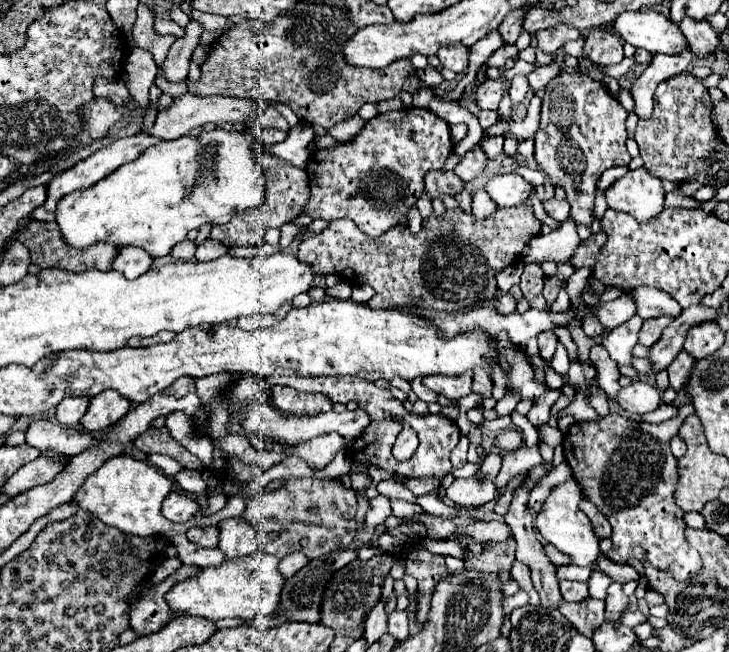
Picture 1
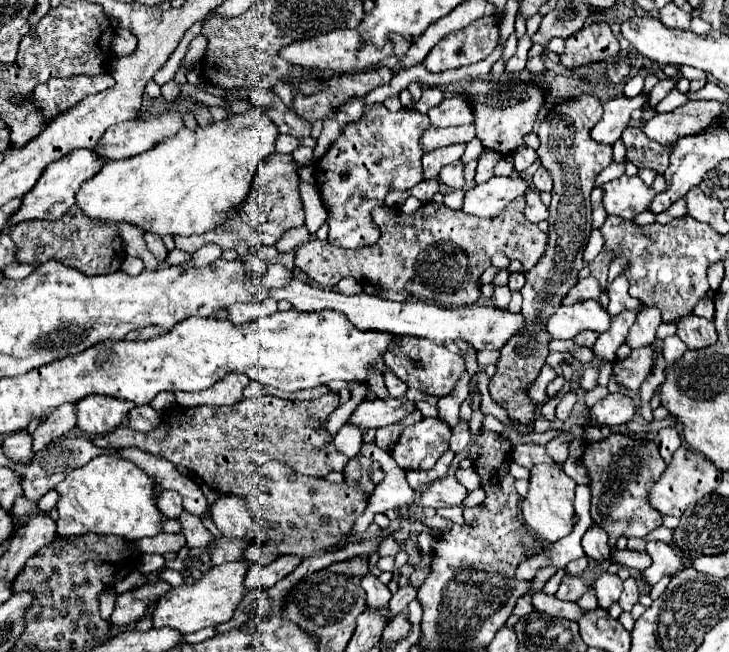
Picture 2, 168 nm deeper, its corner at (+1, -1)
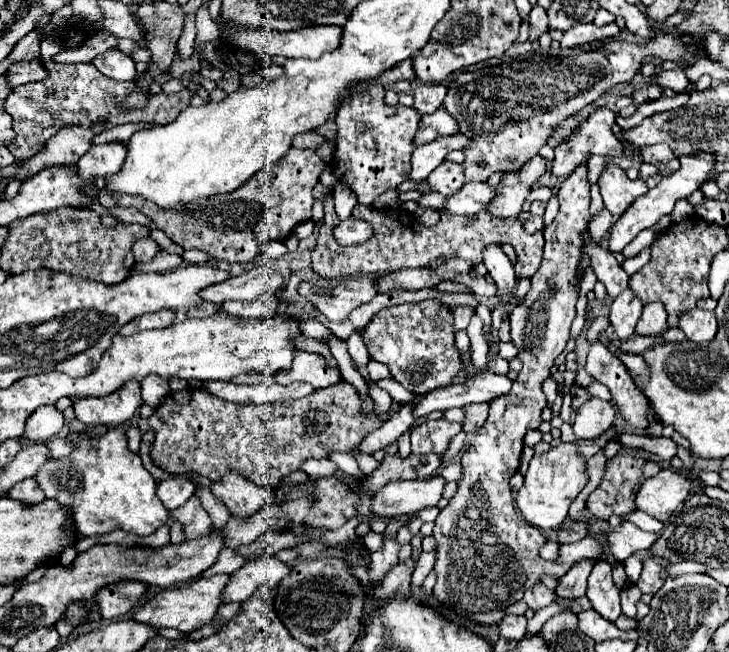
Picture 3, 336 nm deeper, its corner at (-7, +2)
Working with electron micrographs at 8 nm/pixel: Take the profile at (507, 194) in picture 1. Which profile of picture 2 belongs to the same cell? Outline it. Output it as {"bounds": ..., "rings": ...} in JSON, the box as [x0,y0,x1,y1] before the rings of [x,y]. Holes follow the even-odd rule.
{"bounds":[462,176,528,218],"rings":[[[494,176],[484,184],[476,184],[466,192],[462,210],[466,214],[474,214],[480,218],[494,218],[504,210],[514,198],[526,194],[528,182]]]}

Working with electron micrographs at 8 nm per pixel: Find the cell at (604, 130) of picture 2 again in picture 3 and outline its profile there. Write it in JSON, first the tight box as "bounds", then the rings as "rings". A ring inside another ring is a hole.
{"bounds":[552,107,624,177],"rings":[[[606,107],[596,109],[564,143],[554,149],[556,157],[552,161],[552,173],[556,177],[568,177],[592,155],[624,155],[624,143],[620,143],[610,131],[614,127],[614,119],[614,111]]]}

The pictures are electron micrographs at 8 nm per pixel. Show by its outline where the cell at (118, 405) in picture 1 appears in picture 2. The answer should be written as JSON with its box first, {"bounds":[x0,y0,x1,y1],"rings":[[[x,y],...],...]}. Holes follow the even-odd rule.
{"bounds":[78,396,134,434],"rings":[[[110,396],[82,398],[78,404],[78,428],[88,434],[108,434],[116,430],[134,402],[122,402]]]}

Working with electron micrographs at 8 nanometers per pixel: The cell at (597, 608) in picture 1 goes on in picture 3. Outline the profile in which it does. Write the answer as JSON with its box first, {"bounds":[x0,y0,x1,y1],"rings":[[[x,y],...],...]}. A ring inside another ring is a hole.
{"bounds":[522,585,556,611],"rings":[[[534,585],[534,587],[526,589],[522,601],[524,601],[530,609],[538,611],[538,609],[554,603],[554,601],[556,601],[556,593],[554,593],[552,589],[546,589],[544,585]]]}

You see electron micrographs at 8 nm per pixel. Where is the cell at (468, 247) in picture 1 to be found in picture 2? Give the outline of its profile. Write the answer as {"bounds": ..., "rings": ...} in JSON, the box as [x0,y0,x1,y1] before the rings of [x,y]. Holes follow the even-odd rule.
{"bounds":[294,196,548,306],"rings":[[[520,196],[502,214],[484,220],[436,202],[422,204],[412,214],[404,214],[400,208],[380,206],[372,210],[372,218],[382,232],[374,246],[346,250],[314,238],[296,250],[294,266],[320,286],[336,286],[344,276],[354,276],[360,282],[382,286],[382,290],[404,292],[410,298],[436,306],[476,304],[480,298],[480,276],[492,264],[490,258],[496,252],[520,261],[520,272],[526,274],[546,250],[548,236],[540,232],[538,224],[526,220],[524,208],[526,200]]]}

